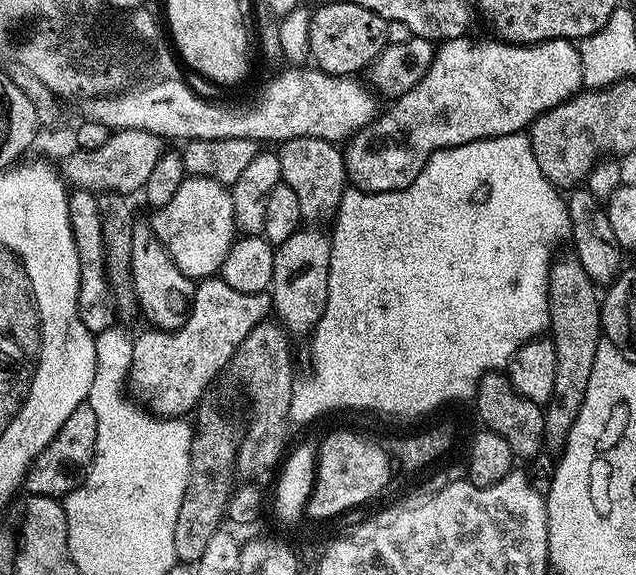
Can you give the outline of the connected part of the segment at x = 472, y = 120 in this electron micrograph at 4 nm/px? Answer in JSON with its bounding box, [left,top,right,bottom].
[348,35,583,193]

